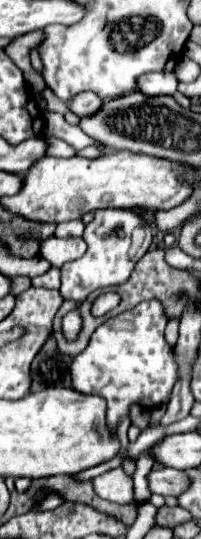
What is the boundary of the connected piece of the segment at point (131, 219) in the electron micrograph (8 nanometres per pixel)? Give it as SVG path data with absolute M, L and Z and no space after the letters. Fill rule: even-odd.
M100 209L94 211L94 219L86 225L84 241L88 243L88 251L84 253L84 257L60 267L60 293L64 299L72 299L76 303L82 303L96 289L122 285L124 281L128 281L134 265L152 243L152 229L150 223L134 209Z

